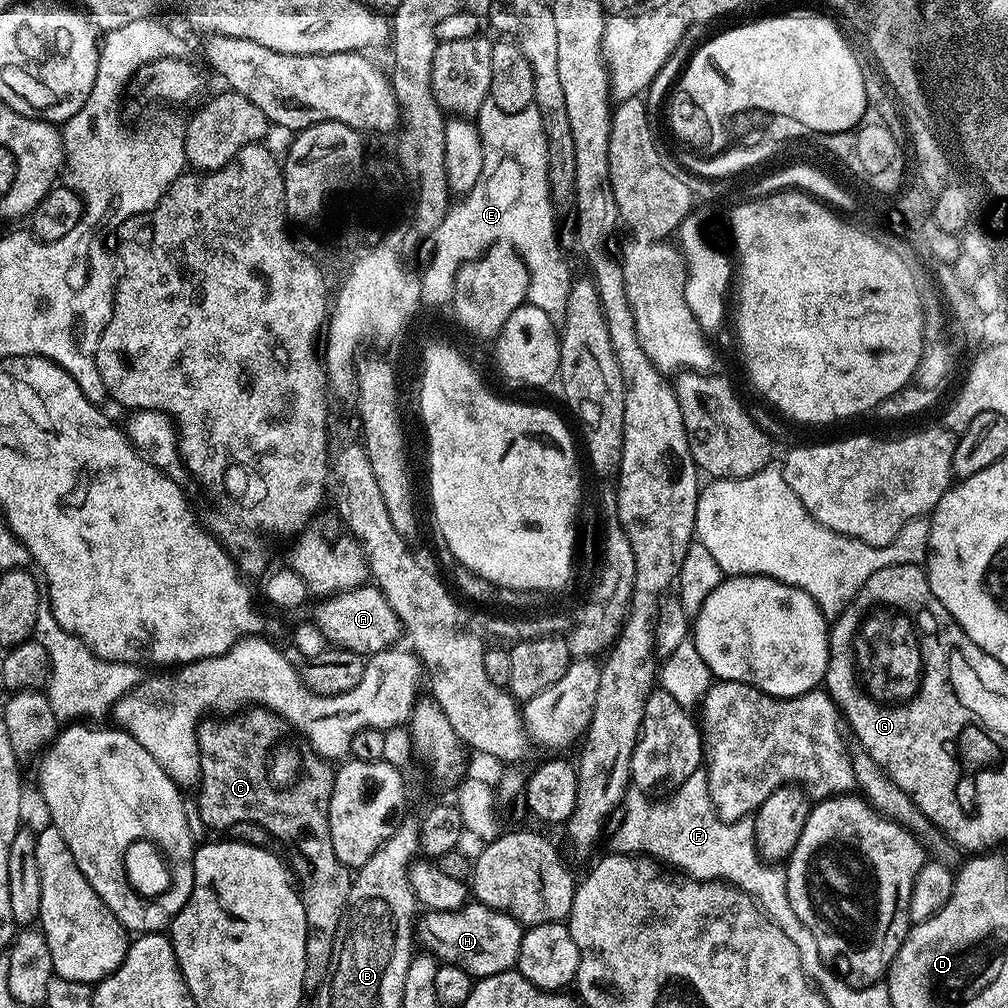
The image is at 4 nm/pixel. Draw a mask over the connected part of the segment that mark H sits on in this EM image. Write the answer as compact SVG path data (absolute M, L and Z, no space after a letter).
M469 902L452 912L428 910L423 915L415 925L414 936L419 943L421 940L428 947L425 949L437 961L458 966L474 978L515 969L525 929L514 917L505 912L495 912L493 908L487 908L479 902Z

